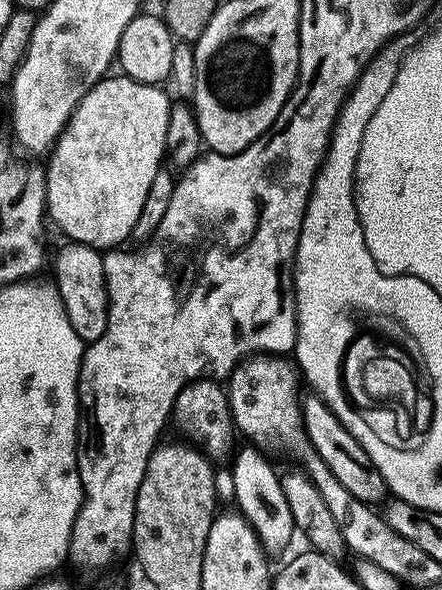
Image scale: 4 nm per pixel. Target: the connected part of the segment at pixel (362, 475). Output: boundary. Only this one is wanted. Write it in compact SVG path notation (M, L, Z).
M310 391L304 394L301 403L301 418L305 424L305 434L309 437L310 443L313 444L313 450L320 455L323 463L327 463L329 470L339 479L339 483L346 489L354 499L366 503L374 503L383 493L383 482L381 472L369 462L367 451L347 431L343 423L333 413L328 402L316 392Z

